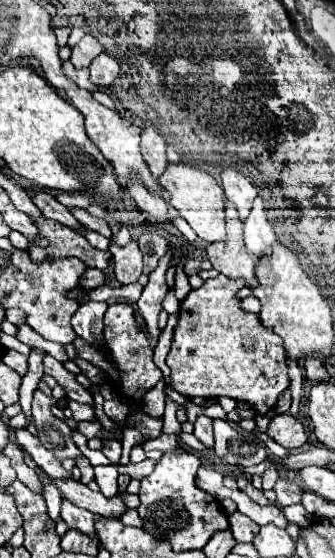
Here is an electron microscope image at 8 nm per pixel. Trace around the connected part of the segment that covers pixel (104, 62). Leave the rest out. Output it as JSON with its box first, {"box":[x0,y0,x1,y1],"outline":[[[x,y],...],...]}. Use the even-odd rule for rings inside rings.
{"box":[89,53,119,87],"outline":[[[101,53],[89,67],[91,71],[91,81],[97,85],[97,87],[109,87],[117,75],[119,75],[119,63],[107,55],[107,53]]]}

